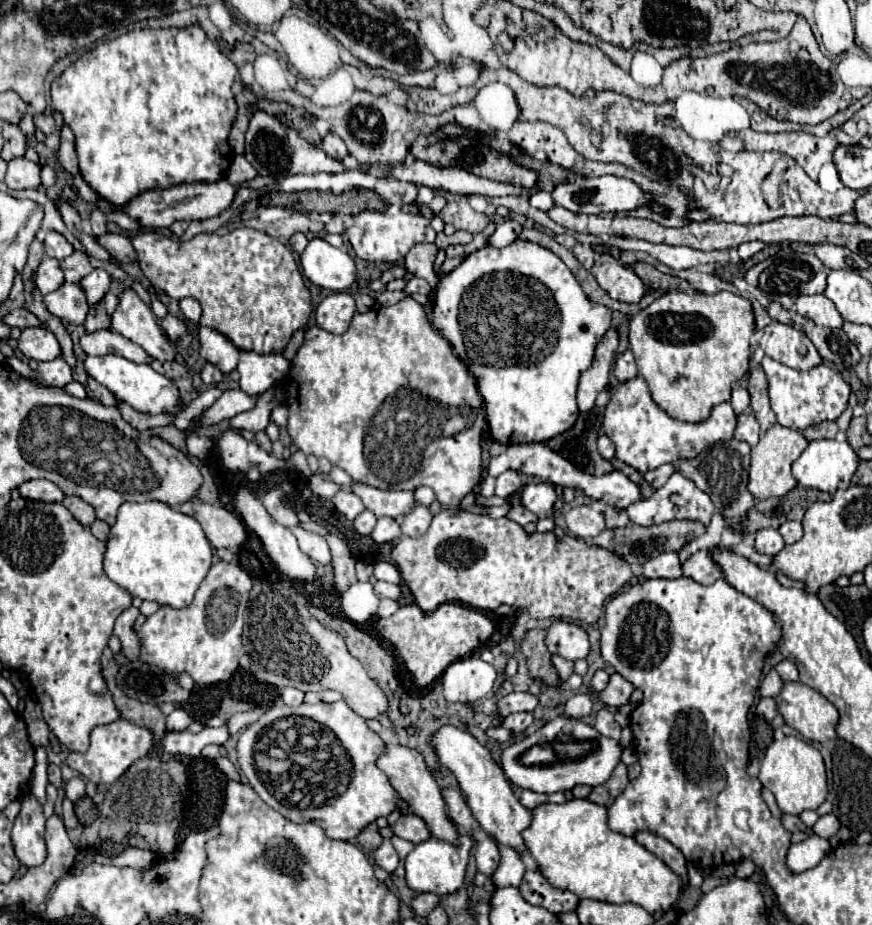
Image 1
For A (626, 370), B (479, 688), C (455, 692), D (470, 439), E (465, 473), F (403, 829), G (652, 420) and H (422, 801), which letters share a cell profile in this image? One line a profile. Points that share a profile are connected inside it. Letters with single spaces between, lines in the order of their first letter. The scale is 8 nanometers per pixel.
A
B C
D E
F
G
H

